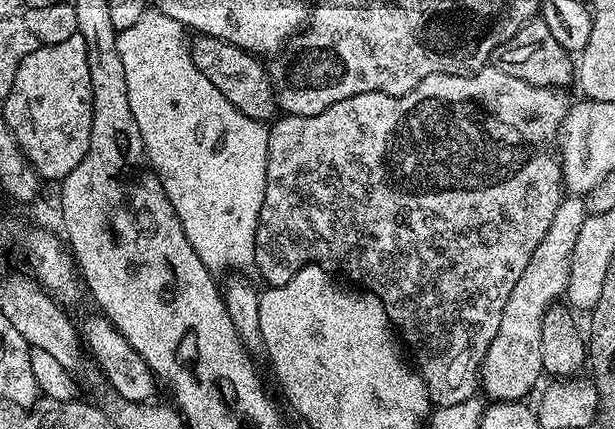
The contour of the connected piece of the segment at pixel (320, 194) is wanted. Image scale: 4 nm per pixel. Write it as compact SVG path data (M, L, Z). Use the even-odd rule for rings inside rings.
M484 67L465 77L450 77L447 73L429 75L421 79L413 91L399 97L391 97L388 93L362 93L341 99L341 103L333 103L333 107L317 115L280 116L267 135L267 186L255 232L254 266L268 286L289 283L297 271L310 264L321 265L336 274L344 273L348 282L358 283L381 299L398 336L405 345L407 340L408 350L411 348L415 352L413 361L427 385L432 406L452 407L476 396L489 343L493 343L493 335L497 335L497 327L501 327L505 299L509 299L509 291L513 291L517 279L521 279L533 251L537 251L537 243L545 239L545 231L549 231L549 223L553 223L553 211L557 211L565 196L563 166L557 156L557 138L569 108L565 94L557 89L530 85L513 75L505 75L505 71L497 67Z

